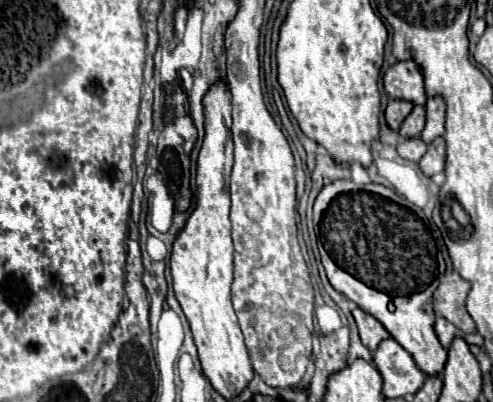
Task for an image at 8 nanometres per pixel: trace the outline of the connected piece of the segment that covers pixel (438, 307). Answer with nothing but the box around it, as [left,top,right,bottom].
[433,279,475,333]

